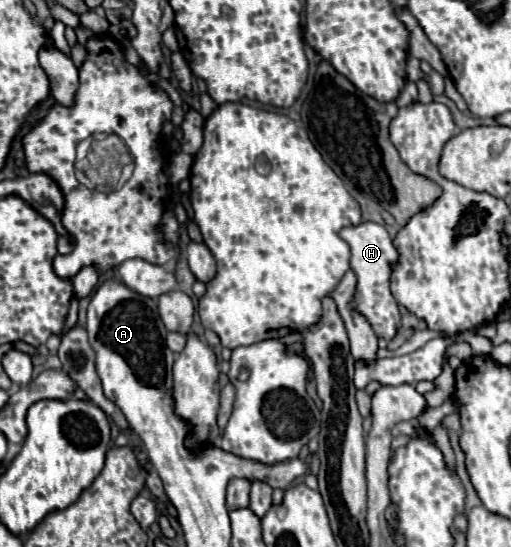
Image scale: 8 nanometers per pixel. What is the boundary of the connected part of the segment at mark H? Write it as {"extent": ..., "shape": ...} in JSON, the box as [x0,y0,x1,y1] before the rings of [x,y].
{"extent":[339,221,401,341],"shape":[[[363,221],[359,225],[351,225],[347,229],[341,229],[339,235],[351,247],[351,269],[357,275],[357,293],[355,293],[357,309],[359,309],[359,313],[363,313],[367,317],[367,321],[375,329],[377,337],[383,337],[389,341],[397,333],[397,325],[401,321],[397,301],[393,299],[393,295],[389,291],[391,269],[399,257],[397,249],[393,247],[393,241],[391,241],[387,229],[379,223],[373,223],[373,221]]]}

